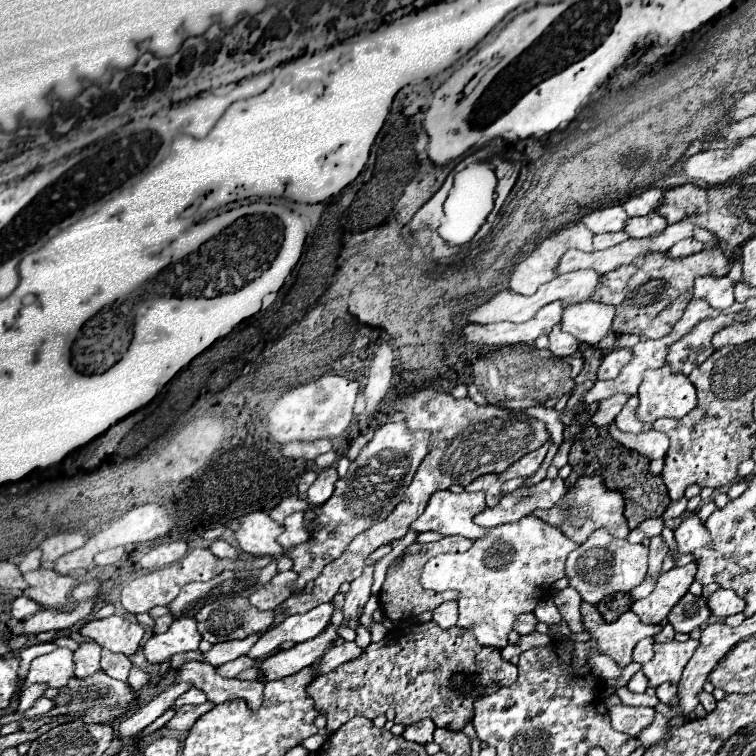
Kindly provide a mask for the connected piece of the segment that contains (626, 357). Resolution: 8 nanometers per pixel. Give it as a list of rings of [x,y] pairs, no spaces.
[[[616,349],[604,355],[602,365],[598,367],[598,379],[612,379],[620,373],[620,369],[632,359],[630,349]]]

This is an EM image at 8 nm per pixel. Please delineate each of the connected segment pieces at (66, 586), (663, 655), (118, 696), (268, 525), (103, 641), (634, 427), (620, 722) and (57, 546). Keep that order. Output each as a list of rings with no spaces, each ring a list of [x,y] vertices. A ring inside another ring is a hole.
[[[34,569],[24,573],[24,581],[32,589],[32,599],[46,609],[68,609],[72,607],[72,587],[78,585],[76,579],[58,575],[52,569]]]
[[[676,639],[670,643],[656,643],[654,657],[642,665],[642,673],[648,679],[648,687],[658,687],[664,681],[678,685],[680,675],[698,645],[700,643],[694,639],[688,639],[684,643]]]
[[[100,669],[86,679],[72,677],[66,687],[60,687],[58,697],[54,697],[54,707],[62,707],[62,705],[68,709],[66,717],[80,717],[86,723],[110,723],[110,721],[126,717],[134,709],[138,709],[140,699],[128,683],[112,679]]]
[[[254,511],[240,519],[240,527],[234,535],[244,553],[256,555],[256,557],[262,557],[262,555],[278,557],[284,553],[282,545],[276,541],[282,529],[284,527],[272,521],[268,513]]]
[[[112,615],[108,619],[94,619],[84,623],[80,627],[80,633],[114,653],[124,653],[130,657],[140,647],[144,629],[138,623]]]
[[[634,395],[628,399],[628,403],[622,407],[622,411],[618,413],[618,417],[614,421],[620,431],[628,431],[628,433],[640,433],[642,431],[644,423],[640,423],[636,419],[636,407],[638,407],[638,397]]]
[[[628,705],[610,707],[612,727],[622,733],[628,733],[632,737],[636,737],[648,725],[652,725],[654,715],[656,715],[656,709],[652,709],[652,707],[628,707]]]
[[[78,531],[74,533],[56,533],[48,539],[44,539],[40,543],[40,549],[42,549],[42,561],[56,561],[60,555],[72,551],[72,549],[78,549],[86,543],[86,537]]]

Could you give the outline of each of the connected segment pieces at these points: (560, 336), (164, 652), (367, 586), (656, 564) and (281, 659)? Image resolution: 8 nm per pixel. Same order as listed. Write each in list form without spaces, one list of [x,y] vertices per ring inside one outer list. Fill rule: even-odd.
[[[556,325],[556,327],[552,329],[552,333],[548,335],[548,339],[550,339],[548,349],[550,349],[550,351],[556,355],[556,357],[568,357],[568,355],[576,355],[578,345],[580,345],[576,339],[572,339],[572,335],[564,333],[564,331],[560,329],[560,325]]]
[[[182,617],[172,621],[170,629],[162,635],[152,635],[144,643],[144,657],[150,663],[164,663],[172,655],[182,653],[182,651],[196,651],[202,635],[198,633],[196,619],[192,617]]]
[[[376,561],[368,563],[364,567],[362,575],[350,583],[350,591],[346,593],[344,607],[342,607],[342,613],[346,617],[350,617],[350,619],[360,617],[360,611],[364,609],[366,601],[370,599],[370,589],[372,589],[372,581],[374,581],[374,567],[376,567]]]
[[[662,535],[658,537],[652,537],[650,539],[650,553],[648,553],[648,563],[650,563],[650,569],[648,569],[648,575],[660,575],[660,567],[662,567],[662,559],[666,557],[668,553],[668,545],[664,543]]]
[[[328,625],[326,631],[322,631],[318,637],[310,639],[310,641],[302,641],[300,645],[294,645],[292,649],[280,649],[274,655],[266,657],[260,663],[260,677],[258,681],[268,683],[268,681],[278,681],[284,677],[290,677],[294,673],[298,673],[304,667],[314,665],[328,647],[332,647],[332,643],[338,639],[338,629],[334,625]]]

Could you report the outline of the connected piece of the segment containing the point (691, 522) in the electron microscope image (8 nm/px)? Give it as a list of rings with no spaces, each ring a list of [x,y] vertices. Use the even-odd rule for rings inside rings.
[[[684,511],[682,523],[674,529],[674,539],[678,543],[680,553],[692,553],[698,547],[706,547],[710,543],[708,529],[702,525],[696,511]]]

